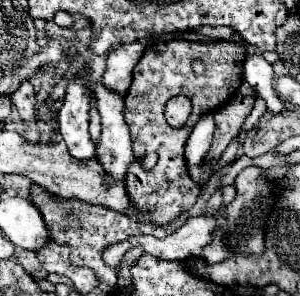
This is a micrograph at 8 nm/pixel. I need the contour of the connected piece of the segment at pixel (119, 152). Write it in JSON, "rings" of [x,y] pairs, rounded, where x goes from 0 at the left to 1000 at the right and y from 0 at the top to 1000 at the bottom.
{"rings":[[[330,277],[317,291],[323,372],[337,385],[337,480],[323,493],[323,534],[357,574],[363,608],[417,608],[423,568],[443,547],[437,466],[410,405],[410,324],[383,324]]]}

